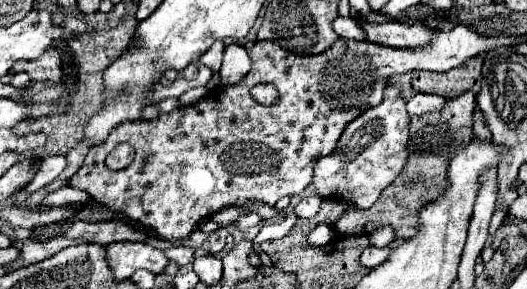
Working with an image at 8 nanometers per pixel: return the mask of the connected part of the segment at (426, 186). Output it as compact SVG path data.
M472 91L450 99L450 105L442 113L426 113L412 117L412 141L410 141L410 161L404 165L396 181L382 191L382 197L368 209L360 211L358 207L344 205L346 211L336 223L340 233L372 233L382 225L390 225L396 231L396 237L414 237L418 233L418 213L424 205L436 201L448 187L446 171L456 155L458 147L466 147L473 138L473 112L476 107L476 94Z

